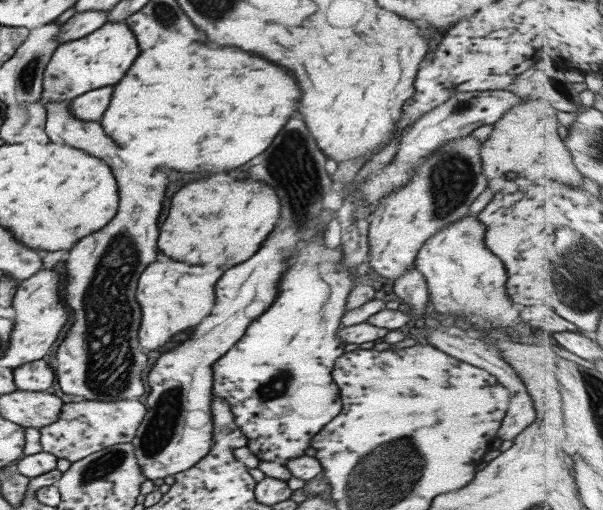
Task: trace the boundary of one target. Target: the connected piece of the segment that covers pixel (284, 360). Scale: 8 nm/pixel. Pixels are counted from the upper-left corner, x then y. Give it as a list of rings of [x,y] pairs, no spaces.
[[[314,234],[309,240],[305,241],[303,248],[293,251],[293,257],[289,259],[289,266],[282,274],[280,284],[277,285],[279,292],[272,305],[261,316],[254,318],[254,321],[248,325],[244,335],[212,366],[213,395],[215,397],[223,397],[230,404],[236,425],[247,437],[248,449],[258,457],[259,461],[276,461],[276,463],[286,466],[288,459],[304,455],[305,449],[311,446],[310,441],[312,441],[312,437],[340,413],[340,409],[342,409],[340,391],[334,385],[333,377],[330,377],[330,375],[338,357],[348,349],[339,338],[338,329],[342,325],[342,317],[347,312],[346,299],[348,299],[350,291],[355,287],[354,281],[356,281],[354,273],[343,262],[342,245],[330,248],[326,246],[326,240],[324,240],[323,235]]]

